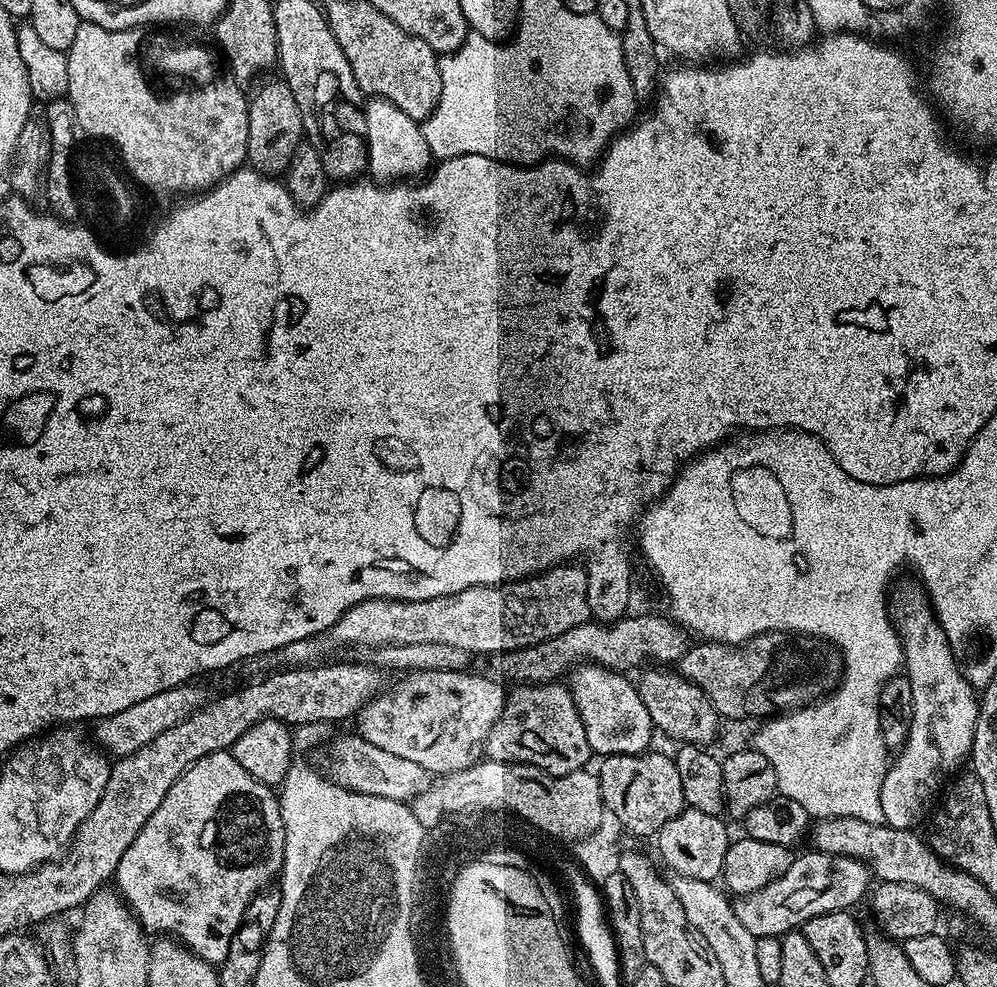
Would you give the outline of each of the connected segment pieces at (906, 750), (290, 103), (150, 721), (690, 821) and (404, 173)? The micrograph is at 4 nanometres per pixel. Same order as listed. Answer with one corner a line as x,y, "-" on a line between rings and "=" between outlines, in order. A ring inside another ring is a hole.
897,583
890,592
890,615
897,632
900,633
900,644
904,648
904,674
908,677
913,691
914,710
912,711
910,730
907,740
895,755
893,762
884,773
882,793
879,802
882,814
889,828
906,829
911,831
931,815
939,794
945,784
960,769
963,760
971,755
974,730
977,724
979,701
974,696
975,689
968,678
959,670
956,660
952,657
953,645
948,643
942,626
936,620
936,613
932,611
932,603
928,600
928,593
919,583
=
276,78
262,85
254,94
251,93
247,110
247,163
255,171
265,174
283,173
294,158
294,150
298,150
303,136
301,111
287,83
=
190,682
180,684
177,688
154,694
154,698
142,698
142,702
134,702
134,706
118,710
118,714
103,717
95,725
95,728
97,727
95,743
112,758
134,755
138,750
142,750
142,746
146,746
146,742
170,730
170,726
178,726
178,722
182,722
192,712
204,707
206,697
203,690
193,686
194,684
=
685,807
683,812
670,818
670,822
660,828
654,843
660,847
661,858
673,868
671,871
675,875
713,882
721,879
730,843
728,828
722,821
720,816
702,814
702,810
=
369,97
365,102
362,135
368,147
367,171
371,179
376,182
408,182
423,177
433,167
434,157
430,146
426,146
419,121
380,97

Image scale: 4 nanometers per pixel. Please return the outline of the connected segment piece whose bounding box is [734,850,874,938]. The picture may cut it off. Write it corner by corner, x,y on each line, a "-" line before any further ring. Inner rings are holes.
808,850
805,856
797,855
793,859
790,870
786,870
782,878
774,878
774,882
762,886
762,890
754,890
754,894
739,897
734,907
738,922
742,922
752,936
779,938
787,932
797,931
818,914
855,909
855,904
869,895
873,880
868,865
860,860

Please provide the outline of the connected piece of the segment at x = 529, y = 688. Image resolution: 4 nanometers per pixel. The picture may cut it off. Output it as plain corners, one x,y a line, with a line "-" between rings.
563,683
524,684
507,693
500,717
484,739
483,751
487,759
507,764
529,764
549,772
551,776
565,776
579,772
590,757
586,730
574,706
574,698

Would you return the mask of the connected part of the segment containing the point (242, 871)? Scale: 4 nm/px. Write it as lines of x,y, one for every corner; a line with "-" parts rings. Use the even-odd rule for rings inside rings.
231,751
215,752
190,765
177,778
174,786
170,786
166,798
162,798
162,806
158,806
158,810
154,810
154,814
150,814
146,826
142,826
142,830
138,830
138,838
134,838
134,842
130,842
126,854
122,854
122,862
118,862
116,867
114,884
145,933
167,934
183,944
185,948
189,948
195,956
202,958
206,963
219,966
226,958
226,950
230,950
230,938
234,938
234,934
242,922
242,914
246,910
246,906
257,892
269,887
279,877
284,867
285,846
284,814
280,811
277,793
269,785
250,778
250,774
246,774
246,770
242,770
242,766
238,766

